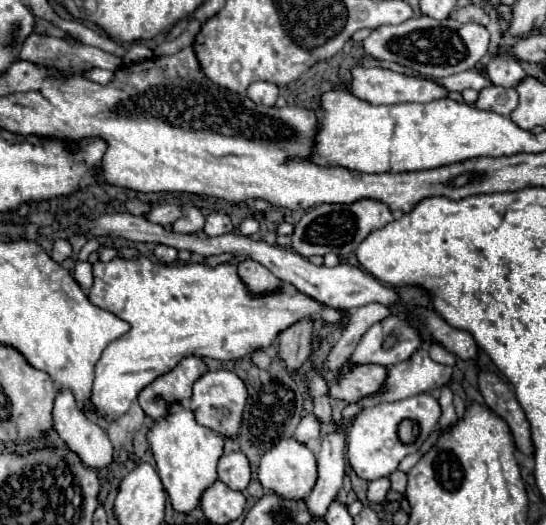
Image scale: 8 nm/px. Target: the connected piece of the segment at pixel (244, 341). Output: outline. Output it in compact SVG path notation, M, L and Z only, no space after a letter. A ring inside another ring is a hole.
M139 257L133 261L113 259L109 263L97 261L93 265L93 287L89 291L89 301L101 309L107 309L127 321L131 325L129 333L115 339L103 351L97 367L95 367L95 383L91 401L97 409L97 417L115 421L119 415L127 413L129 405L143 387L147 387L153 379L163 373L169 373L181 359L189 355L211 357L219 361L237 361L257 349L267 349L275 337L289 327L289 323L297 323L297 319L305 319L305 315L313 315L313 319L323 319L329 325L339 325L345 317L343 311L333 311L333 307L321 307L321 303L313 303L309 295L301 295L301 291L271 291L267 295L255 297L241 277L237 275L237 265L223 263L217 267L205 267L199 263L187 265L165 265L153 263L147 257Z

